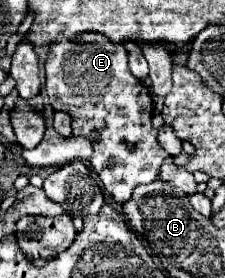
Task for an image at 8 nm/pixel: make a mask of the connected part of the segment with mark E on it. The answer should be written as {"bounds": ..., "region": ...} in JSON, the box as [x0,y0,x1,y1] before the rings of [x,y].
{"bounds":[45,32,165,204],"region":[[[85,32],[77,40],[59,36],[49,46],[45,74],[51,106],[73,118],[73,136],[85,136],[93,144],[89,164],[113,200],[123,204],[137,186],[157,180],[165,158],[151,126],[153,100],[145,84],[131,74],[123,44],[113,44],[97,32]]]}

